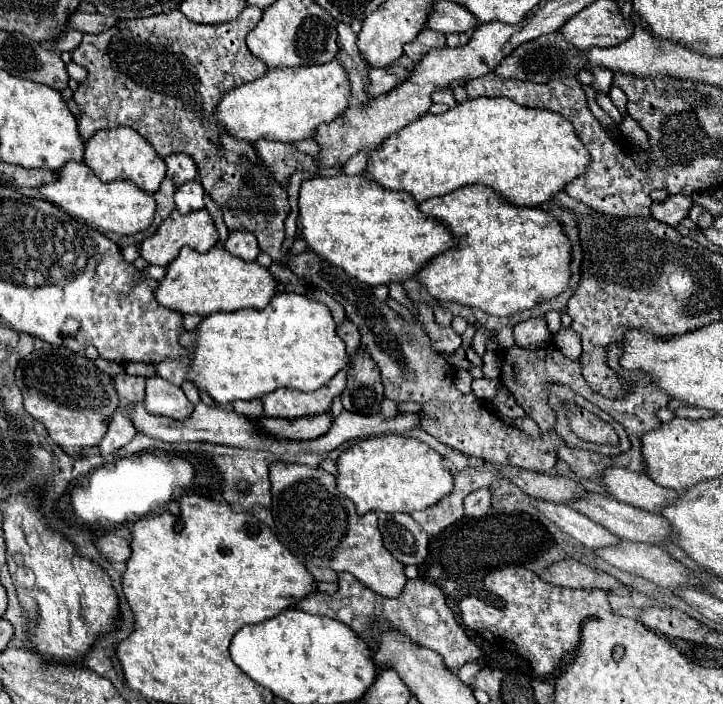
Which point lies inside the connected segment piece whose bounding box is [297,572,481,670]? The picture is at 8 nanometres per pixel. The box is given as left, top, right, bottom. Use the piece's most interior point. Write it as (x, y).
(421, 613)

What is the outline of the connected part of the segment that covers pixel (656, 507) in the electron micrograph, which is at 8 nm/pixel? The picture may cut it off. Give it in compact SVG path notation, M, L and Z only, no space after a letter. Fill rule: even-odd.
M607 468L601 482L615 500L647 512L659 512L679 498L675 490L657 486L647 474L631 472L627 468Z

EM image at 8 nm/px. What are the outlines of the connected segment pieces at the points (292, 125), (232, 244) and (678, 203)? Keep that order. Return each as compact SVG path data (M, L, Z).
M335 58L323 66L297 66L295 70L267 70L259 80L227 92L217 110L215 120L227 132L245 140L279 140L301 142L315 136L319 124L343 118L351 104L351 82L343 64Z
M247 230L229 232L229 238L225 240L225 248L233 256L243 258L245 262L253 262L257 258L257 254L261 252L259 244L257 244L257 238L251 232L247 232Z
M682 194L667 196L663 202L653 202L651 204L651 216L663 224L669 226L677 226L683 218L687 218L691 206L693 206L693 198Z

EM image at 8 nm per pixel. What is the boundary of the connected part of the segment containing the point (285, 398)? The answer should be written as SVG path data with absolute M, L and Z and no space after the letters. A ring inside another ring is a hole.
M341 370L315 392L279 388L261 398L263 414L273 418L301 418L301 416L323 414L331 408L333 396L343 392L345 380L347 380L347 370Z

